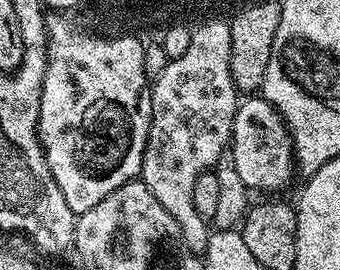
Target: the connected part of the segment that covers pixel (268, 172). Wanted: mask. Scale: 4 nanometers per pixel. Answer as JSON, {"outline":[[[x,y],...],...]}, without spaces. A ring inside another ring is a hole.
{"outline":[[[262,97],[244,98],[235,110],[229,154],[238,176],[249,189],[255,190],[256,187],[259,191],[279,191],[290,181],[291,175],[296,174],[295,147],[291,143],[291,135],[283,124],[282,115]]]}

